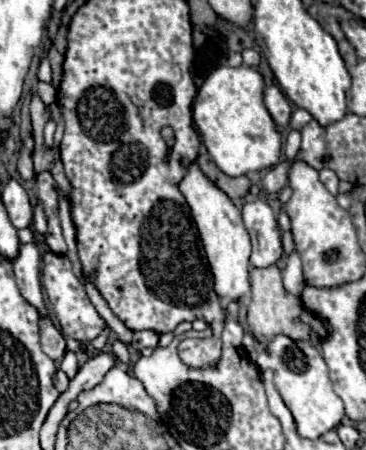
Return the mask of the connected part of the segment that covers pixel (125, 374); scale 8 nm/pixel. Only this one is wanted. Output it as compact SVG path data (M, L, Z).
M116 364L114 368L110 368L110 372L104 376L104 380L96 388L80 392L78 408L74 412L80 414L84 408L100 404L100 402L122 404L124 408L134 408L134 410L144 412L146 416L158 420L154 400L146 394L140 380L134 378L122 364Z

